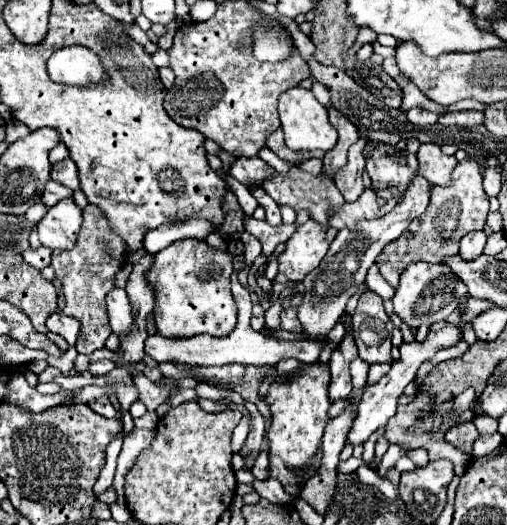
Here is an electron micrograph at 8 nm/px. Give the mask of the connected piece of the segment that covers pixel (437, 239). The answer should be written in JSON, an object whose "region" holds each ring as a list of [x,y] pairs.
{"region":[[[463,160],[455,166],[451,180],[445,186],[433,186],[431,190],[431,202],[415,222],[395,240],[389,242],[377,258],[377,266],[381,270],[381,276],[393,286],[399,286],[401,272],[413,264],[413,262],[429,262],[429,264],[443,264],[445,258],[455,256],[459,252],[459,240],[471,232],[471,230],[483,230],[487,212],[489,212],[489,200],[481,186],[481,172],[483,168],[475,160]]]}

